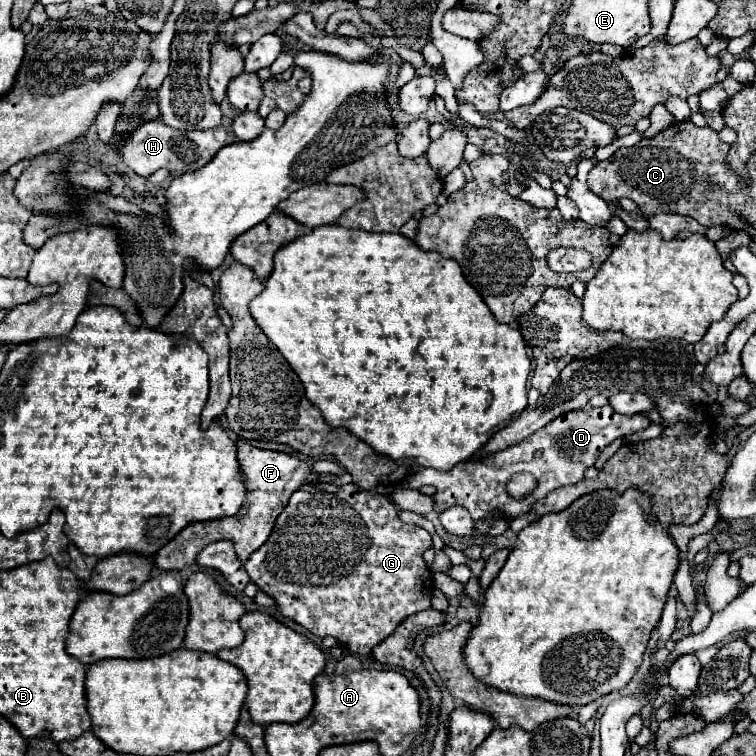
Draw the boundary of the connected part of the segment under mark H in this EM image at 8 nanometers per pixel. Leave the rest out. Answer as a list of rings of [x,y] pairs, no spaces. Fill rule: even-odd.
[[[152,119],[148,123],[138,125],[118,143],[118,155],[140,177],[150,177],[160,167],[166,167],[172,173],[186,173],[204,167],[216,155],[218,149],[234,141],[236,137],[232,135],[232,131],[224,127],[216,127],[208,131],[178,131],[164,125],[160,119]]]

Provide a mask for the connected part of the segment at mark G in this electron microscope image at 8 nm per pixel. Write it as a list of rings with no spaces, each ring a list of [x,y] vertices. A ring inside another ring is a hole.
[[[312,483],[306,485],[302,489],[298,489],[288,505],[284,507],[284,511],[278,515],[276,519],[276,527],[272,531],[272,535],[268,537],[268,541],[254,551],[248,561],[244,561],[244,567],[250,575],[250,579],[268,595],[272,595],[276,599],[276,605],[280,609],[280,613],[284,617],[294,619],[296,623],[304,625],[306,629],[310,629],[314,635],[318,637],[334,637],[338,639],[342,645],[346,645],[352,653],[356,655],[372,655],[372,649],[382,643],[406,617],[420,613],[424,609],[430,607],[430,597],[434,591],[434,581],[426,579],[426,563],[424,563],[424,551],[432,547],[432,537],[426,529],[416,527],[416,525],[406,525],[398,519],[398,509],[396,505],[382,493],[376,491],[360,491],[360,487],[356,487],[356,483],[348,483],[348,485],[324,485],[324,483]]]

